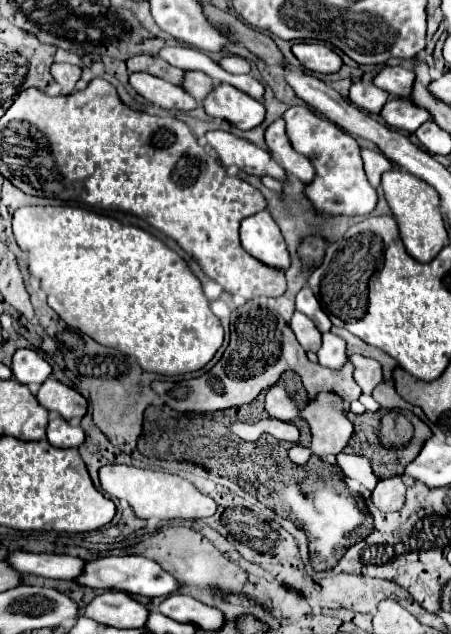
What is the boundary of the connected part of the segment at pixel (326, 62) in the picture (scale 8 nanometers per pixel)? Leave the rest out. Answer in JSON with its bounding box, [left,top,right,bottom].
[292,43,342,73]

